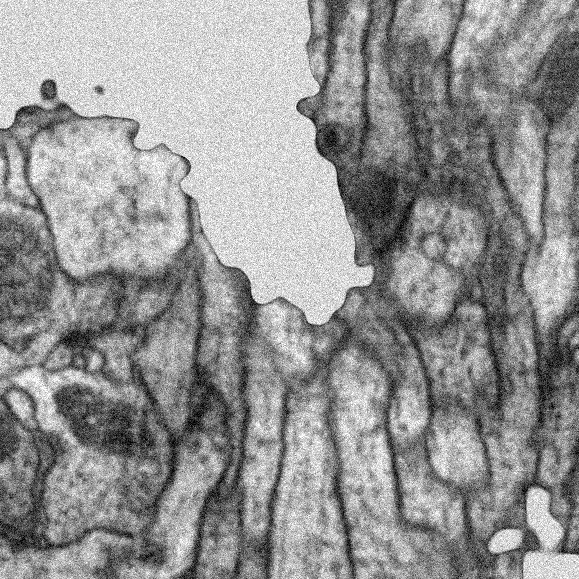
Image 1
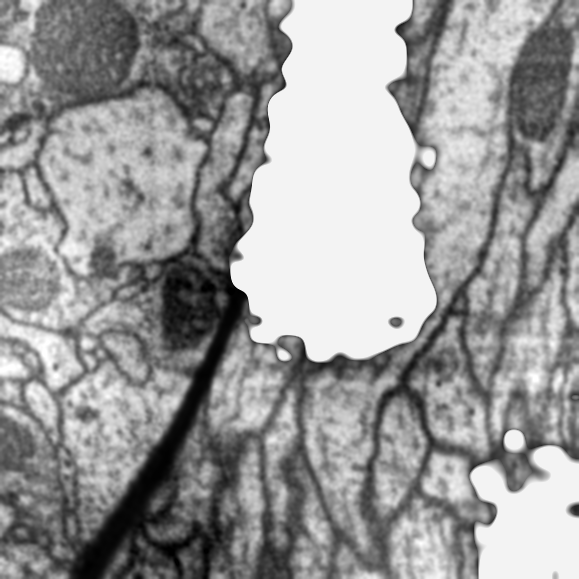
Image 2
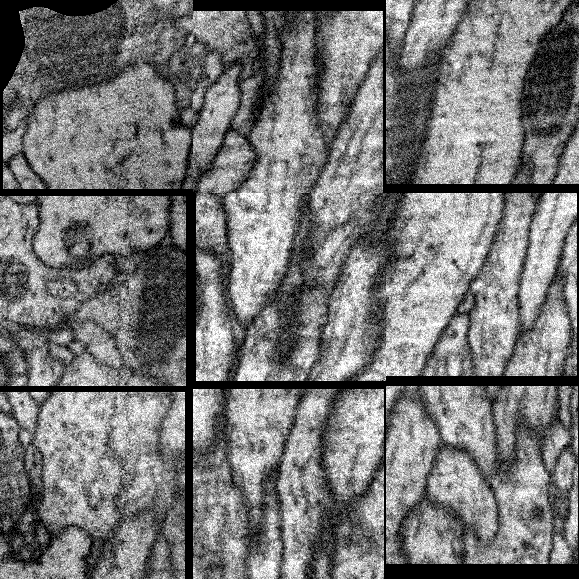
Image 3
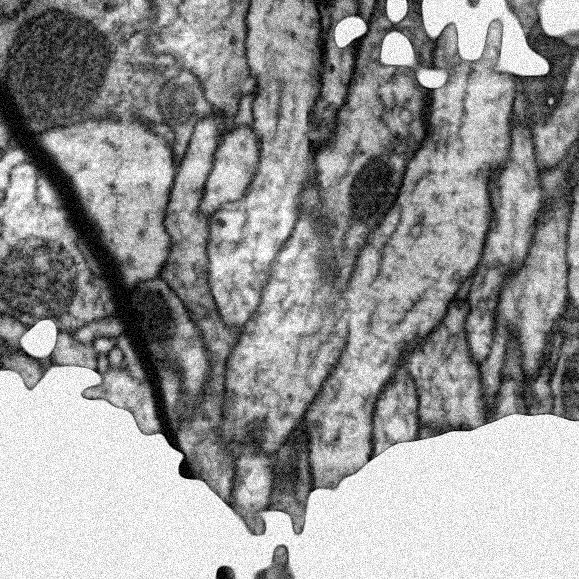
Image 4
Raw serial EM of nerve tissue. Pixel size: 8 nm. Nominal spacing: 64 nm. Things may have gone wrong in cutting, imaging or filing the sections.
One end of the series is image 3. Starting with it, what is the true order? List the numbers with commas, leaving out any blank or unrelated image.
3, 2, 4, 1

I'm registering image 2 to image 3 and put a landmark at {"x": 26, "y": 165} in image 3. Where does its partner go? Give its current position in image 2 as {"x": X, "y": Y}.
{"x": 37, "y": 176}

